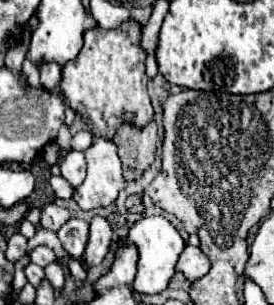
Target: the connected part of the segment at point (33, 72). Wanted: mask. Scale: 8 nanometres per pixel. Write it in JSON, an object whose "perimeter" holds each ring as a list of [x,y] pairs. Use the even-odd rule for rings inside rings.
{"perimeter":[[[26,58],[23,62],[22,72],[31,86],[35,88],[43,88],[39,81],[40,76],[38,69],[28,58]]]}

